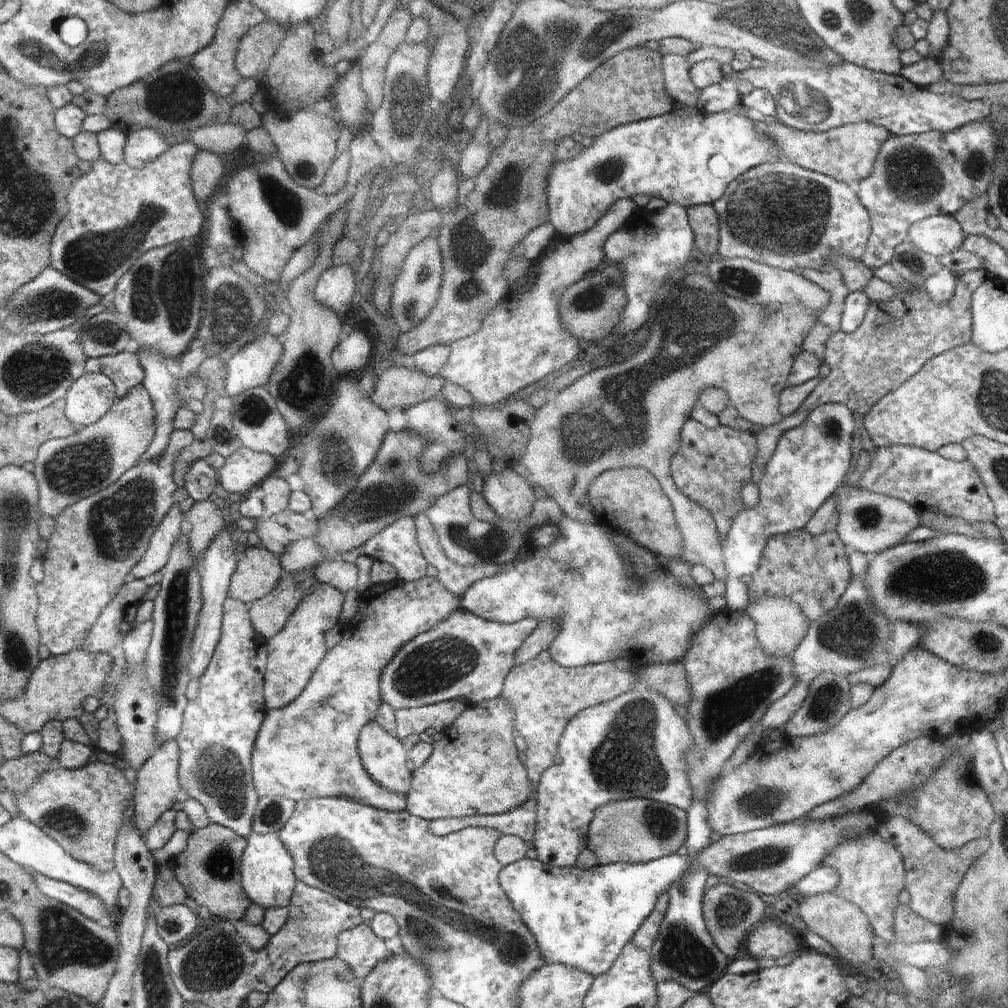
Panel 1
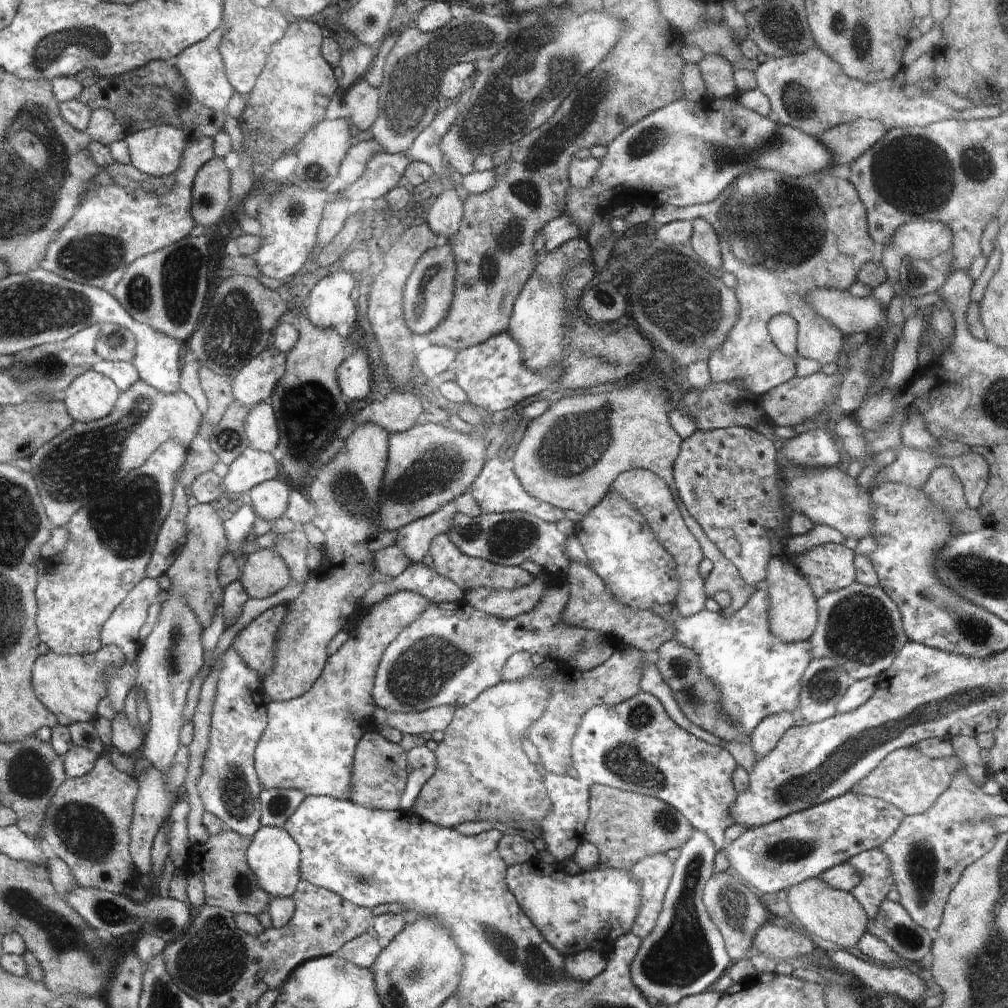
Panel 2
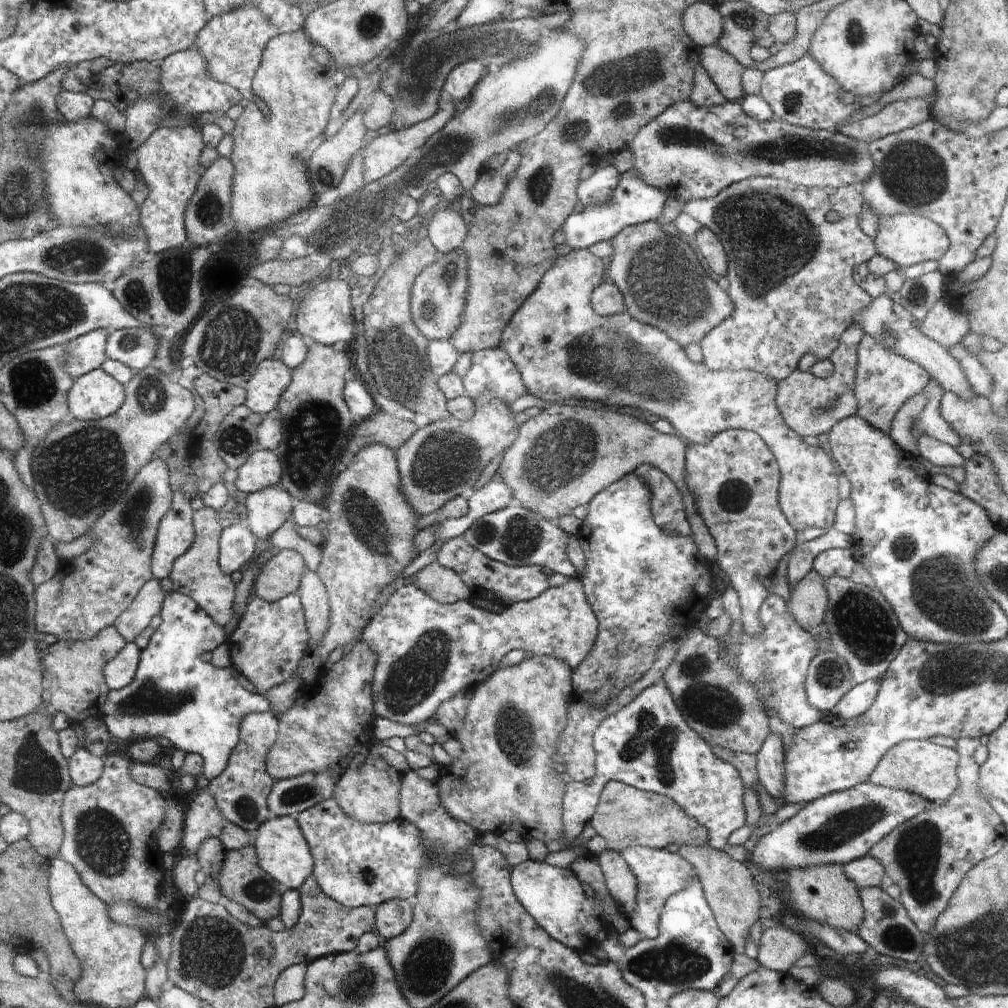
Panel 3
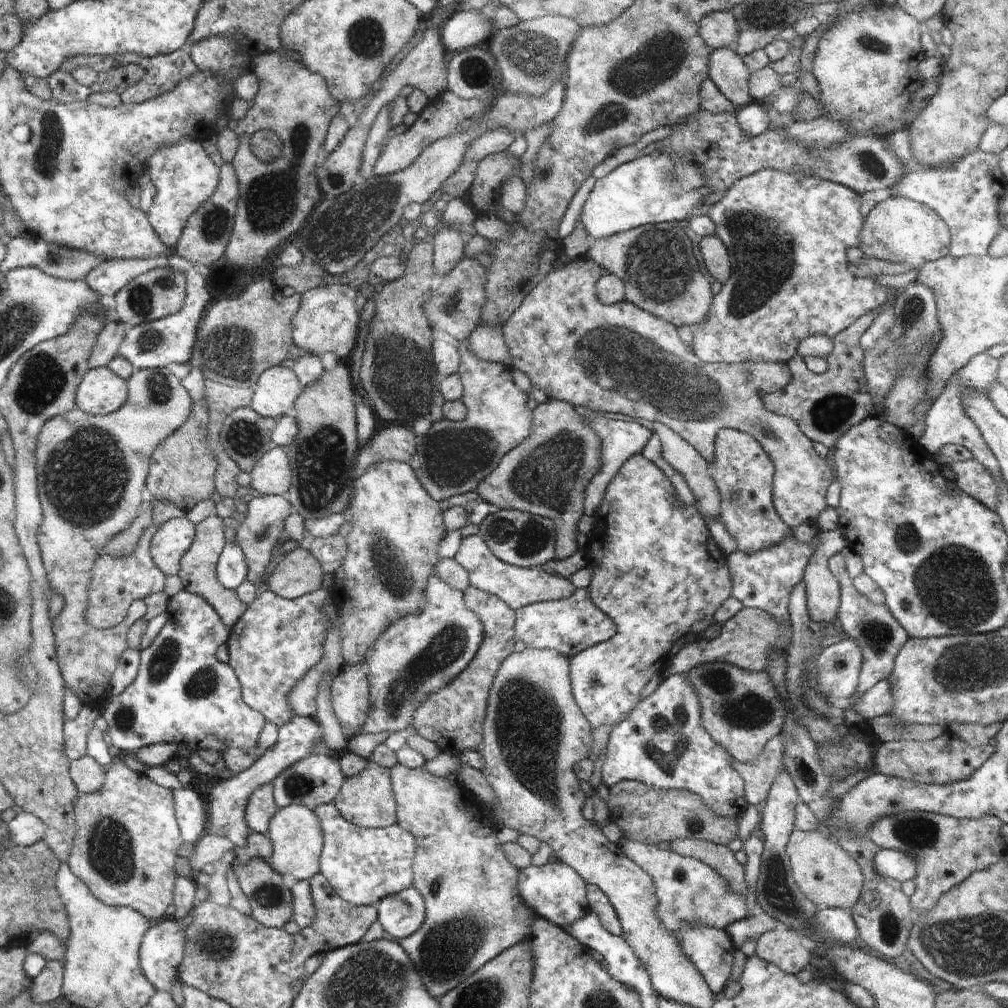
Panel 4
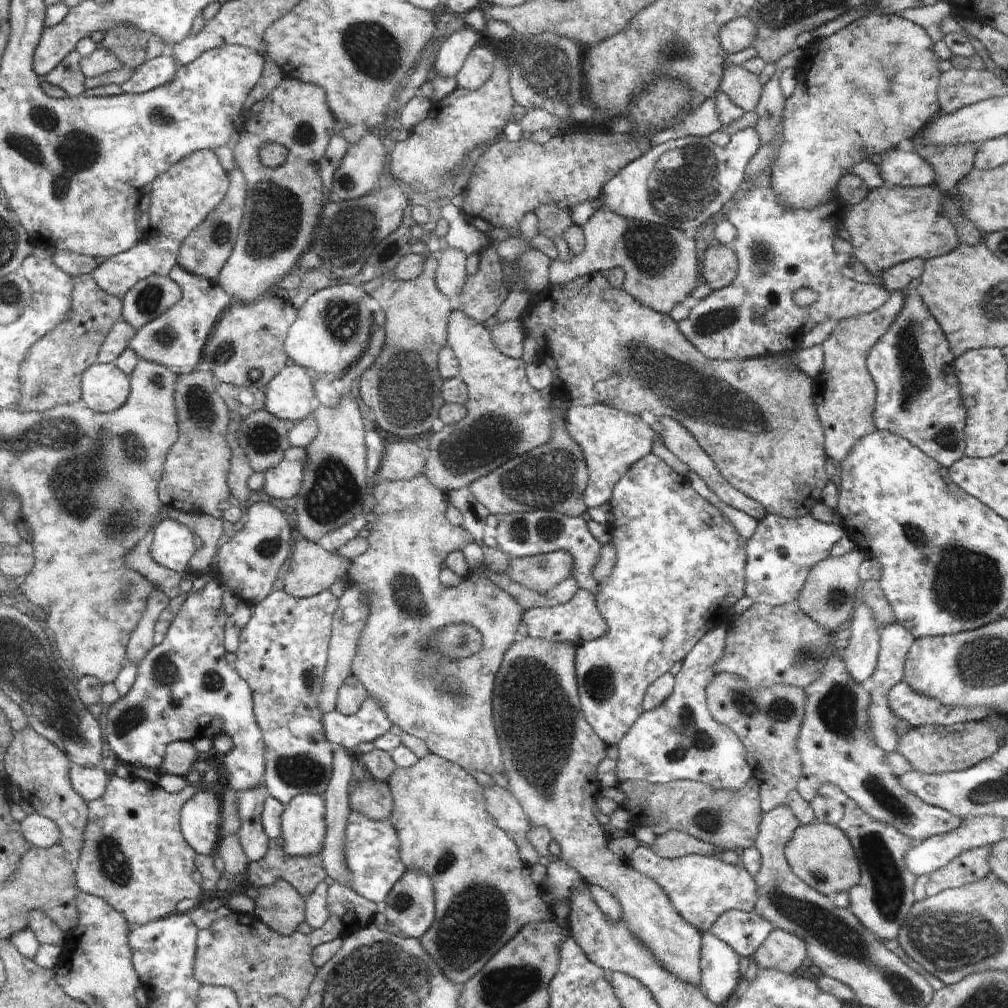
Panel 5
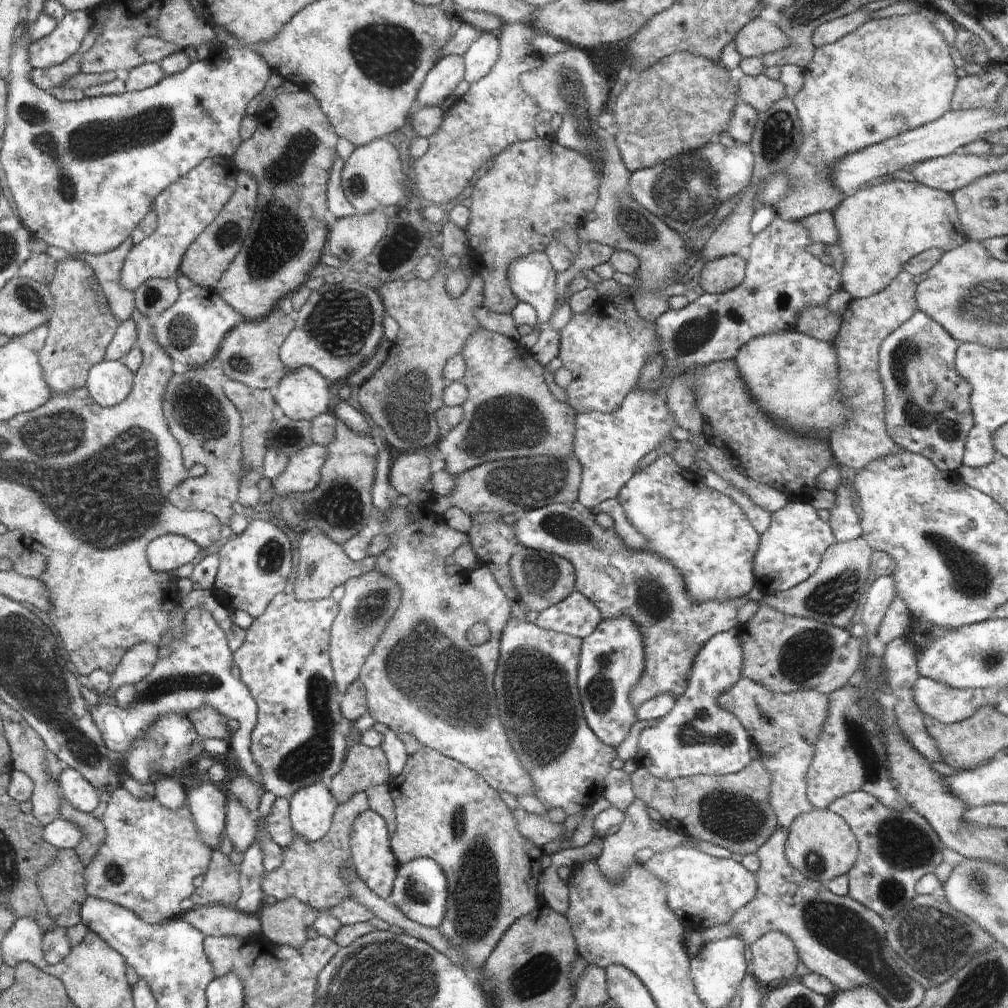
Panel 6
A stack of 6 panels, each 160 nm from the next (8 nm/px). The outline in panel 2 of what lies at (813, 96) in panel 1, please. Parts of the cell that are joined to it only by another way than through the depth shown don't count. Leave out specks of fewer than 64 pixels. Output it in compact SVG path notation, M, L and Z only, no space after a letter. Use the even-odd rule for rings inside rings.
M818 47L809 48L802 54L770 58L753 71L758 88L769 98L771 117L782 125L791 126L819 137L829 128L856 119L880 120L888 129L925 127L926 125L952 119L971 121L993 119L1005 113L1005 105L971 106L969 109L952 110L942 102L926 96L908 98L894 80L864 82L848 78L842 67Z

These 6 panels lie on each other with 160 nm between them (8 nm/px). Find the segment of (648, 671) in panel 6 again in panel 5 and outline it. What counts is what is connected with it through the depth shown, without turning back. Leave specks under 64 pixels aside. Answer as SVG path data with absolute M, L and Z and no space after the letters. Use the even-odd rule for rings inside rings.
M550 509L508 513L496 526L496 537L491 543L514 558L566 551L573 558L572 578L577 582L578 587L590 591L594 596L598 592L600 583L594 578L593 572L601 557L602 544L593 534L590 534L587 522L581 516L568 516Z

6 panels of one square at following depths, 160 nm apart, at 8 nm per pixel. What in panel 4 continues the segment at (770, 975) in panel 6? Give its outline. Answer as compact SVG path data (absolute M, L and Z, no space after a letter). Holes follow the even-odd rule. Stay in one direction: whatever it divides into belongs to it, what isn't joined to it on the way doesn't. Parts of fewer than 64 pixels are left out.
M778 928L757 938L756 955L785 973L797 975L809 966L811 946L794 930Z

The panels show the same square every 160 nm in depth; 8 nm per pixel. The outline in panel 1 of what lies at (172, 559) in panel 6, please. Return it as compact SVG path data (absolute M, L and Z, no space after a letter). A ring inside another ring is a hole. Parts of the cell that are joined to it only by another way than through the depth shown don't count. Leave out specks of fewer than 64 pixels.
M174 504L168 515L160 522L152 541L149 543L145 557L141 562L138 562L137 566L134 566L133 570L130 570L129 574L132 578L143 579L162 570L166 560L169 560L174 544L180 538L183 521L184 515L180 512L178 505Z

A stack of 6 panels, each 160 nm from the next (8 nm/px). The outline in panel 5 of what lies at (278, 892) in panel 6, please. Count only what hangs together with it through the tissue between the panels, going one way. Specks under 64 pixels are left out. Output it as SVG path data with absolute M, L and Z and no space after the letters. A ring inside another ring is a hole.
M281 836L269 839L266 858L247 866L248 880L254 888L261 889L272 886L281 879L308 897L327 876L320 853L293 857L285 853L284 844Z

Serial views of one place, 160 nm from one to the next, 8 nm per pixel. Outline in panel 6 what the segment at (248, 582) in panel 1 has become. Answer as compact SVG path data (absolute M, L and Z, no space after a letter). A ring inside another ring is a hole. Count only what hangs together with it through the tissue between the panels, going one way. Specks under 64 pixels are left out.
M306 525L306 531L298 546L298 576L293 590L297 599L302 601L317 601L330 597L332 590L339 584L345 584L349 578L359 577L377 566L377 558L368 556L356 562L346 554L341 543L334 542L316 525Z

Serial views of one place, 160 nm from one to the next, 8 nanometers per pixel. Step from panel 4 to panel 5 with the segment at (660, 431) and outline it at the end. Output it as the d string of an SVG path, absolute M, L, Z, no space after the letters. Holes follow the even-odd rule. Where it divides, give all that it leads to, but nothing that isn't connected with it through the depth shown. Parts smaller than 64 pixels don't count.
M659 417L658 420L664 425L665 430L661 435L664 437L666 446L670 449L670 452L680 458L682 462L685 462L689 466L689 470L693 470L698 476L701 476L702 480L708 483L710 490L713 490L718 495L718 498L722 499L722 502L753 516L758 521L768 514L767 510L764 509L757 500L735 489L734 486L722 476L722 473L718 470L714 461L706 454L705 450L702 450L702 447L698 444L694 435L686 427L683 427L677 419Z

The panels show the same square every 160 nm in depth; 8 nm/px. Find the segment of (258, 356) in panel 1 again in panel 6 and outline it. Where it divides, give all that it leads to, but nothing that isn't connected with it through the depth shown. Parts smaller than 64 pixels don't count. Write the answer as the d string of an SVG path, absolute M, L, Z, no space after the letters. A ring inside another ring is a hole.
M311 366L296 370L287 370L281 384L273 391L278 406L278 413L295 421L312 421L320 412L330 410L330 394L328 394L328 382L324 380L317 370Z

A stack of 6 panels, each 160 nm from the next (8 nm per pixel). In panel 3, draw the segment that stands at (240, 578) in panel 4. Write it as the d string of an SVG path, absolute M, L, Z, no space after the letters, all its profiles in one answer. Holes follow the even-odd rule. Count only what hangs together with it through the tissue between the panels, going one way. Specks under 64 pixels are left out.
M245 522L223 528L219 540L218 564L224 574L240 570L252 560L256 550L255 536Z

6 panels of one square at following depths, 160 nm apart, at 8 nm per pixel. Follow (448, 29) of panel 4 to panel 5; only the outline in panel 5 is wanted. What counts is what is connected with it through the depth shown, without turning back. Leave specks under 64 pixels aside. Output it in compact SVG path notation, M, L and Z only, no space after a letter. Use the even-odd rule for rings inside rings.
M462 24L452 32L441 44L440 52L436 56L435 71L440 78L455 78L460 72L466 57L476 46L482 36L474 28Z

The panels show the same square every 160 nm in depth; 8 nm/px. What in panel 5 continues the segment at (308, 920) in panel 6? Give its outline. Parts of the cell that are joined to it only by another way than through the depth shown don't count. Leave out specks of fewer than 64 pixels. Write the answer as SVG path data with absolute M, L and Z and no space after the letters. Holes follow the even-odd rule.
M279 879L274 885L264 888L256 887L260 892L258 898L254 900L255 909L253 915L260 919L272 930L278 931L281 935L291 935L300 922L304 922L304 901L302 896L296 892L289 882Z

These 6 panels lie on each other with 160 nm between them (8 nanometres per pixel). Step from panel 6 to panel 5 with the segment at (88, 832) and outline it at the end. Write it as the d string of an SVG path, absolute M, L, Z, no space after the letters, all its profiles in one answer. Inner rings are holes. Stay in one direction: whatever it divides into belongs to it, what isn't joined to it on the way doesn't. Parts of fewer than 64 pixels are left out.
M28 726L23 731L14 731L14 741L7 751L5 770L11 782L18 784L23 800L30 802L36 813L53 820L61 830L61 842L67 858L75 866L84 844L83 832L88 822L87 802L73 789L69 779L69 758L46 737Z

